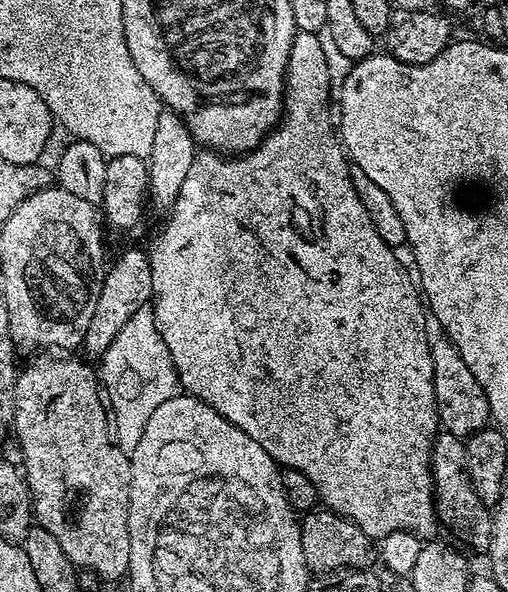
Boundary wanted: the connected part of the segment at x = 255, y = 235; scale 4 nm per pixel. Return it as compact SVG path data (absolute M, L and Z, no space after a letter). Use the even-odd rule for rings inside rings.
M297 32L292 44L290 59L288 60L286 96L282 102L282 109L286 116L261 141L258 148L249 149L247 153L239 155L225 155L215 151L200 151L197 152L194 163L190 163L190 171L186 175L186 180L182 182L182 191L178 191L178 199L172 204L172 208L167 214L167 217L169 216L168 222L165 223L164 230L160 233L160 238L153 243L152 249L150 248L150 267L154 275L154 283L152 284L154 304L152 305L152 310L156 316L158 331L174 359L174 367L180 380L180 388L187 396L196 397L202 403L214 407L214 411L218 411L218 415L222 415L222 419L226 419L230 423L234 423L234 427L246 431L246 435L250 435L250 439L254 439L254 443L258 443L258 447L262 447L262 451L266 451L266 455L274 458L277 465L285 469L302 471L302 475L306 475L306 479L310 479L310 483L314 483L321 502L338 516L346 518L347 521L353 521L367 537L379 539L390 535L390 531L398 531L399 529L408 529L411 533L425 535L424 533L430 532L432 528L437 528L438 525L436 519L436 498L432 488L432 444L436 442L437 432L441 428L438 407L436 406L436 396L434 395L432 347L430 336L428 337L428 321L430 325L430 317L426 312L426 305L422 300L421 290L418 288L413 274L411 272L408 274L404 270L403 263L396 258L397 250L393 246L387 245L382 239L382 235L378 235L378 231L368 214L368 208L362 203L362 199L352 182L353 166L350 164L350 158L338 136L338 129L334 124L333 114L332 117L328 114L328 96L331 93L333 96L334 85L332 89L332 69L328 66L329 50L326 48L326 45L326 50L324 50L324 45L319 41L320 39L315 33Z

